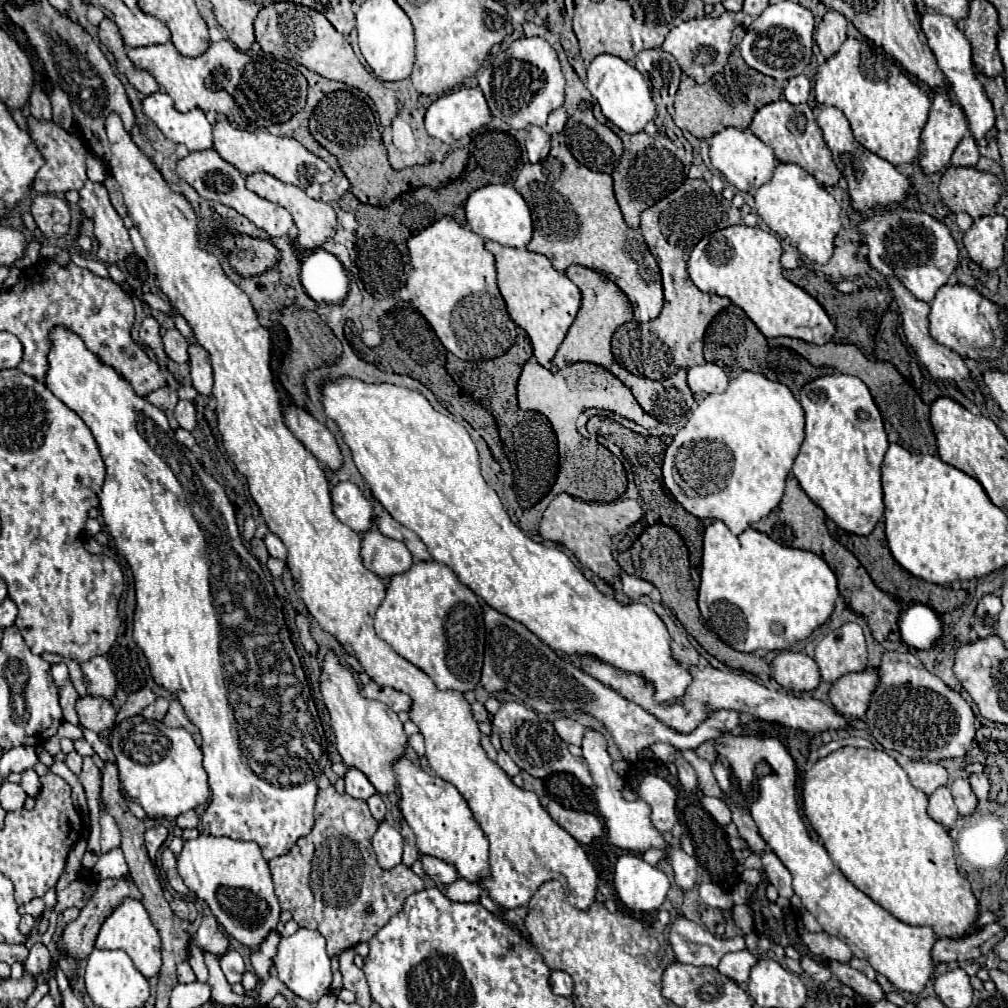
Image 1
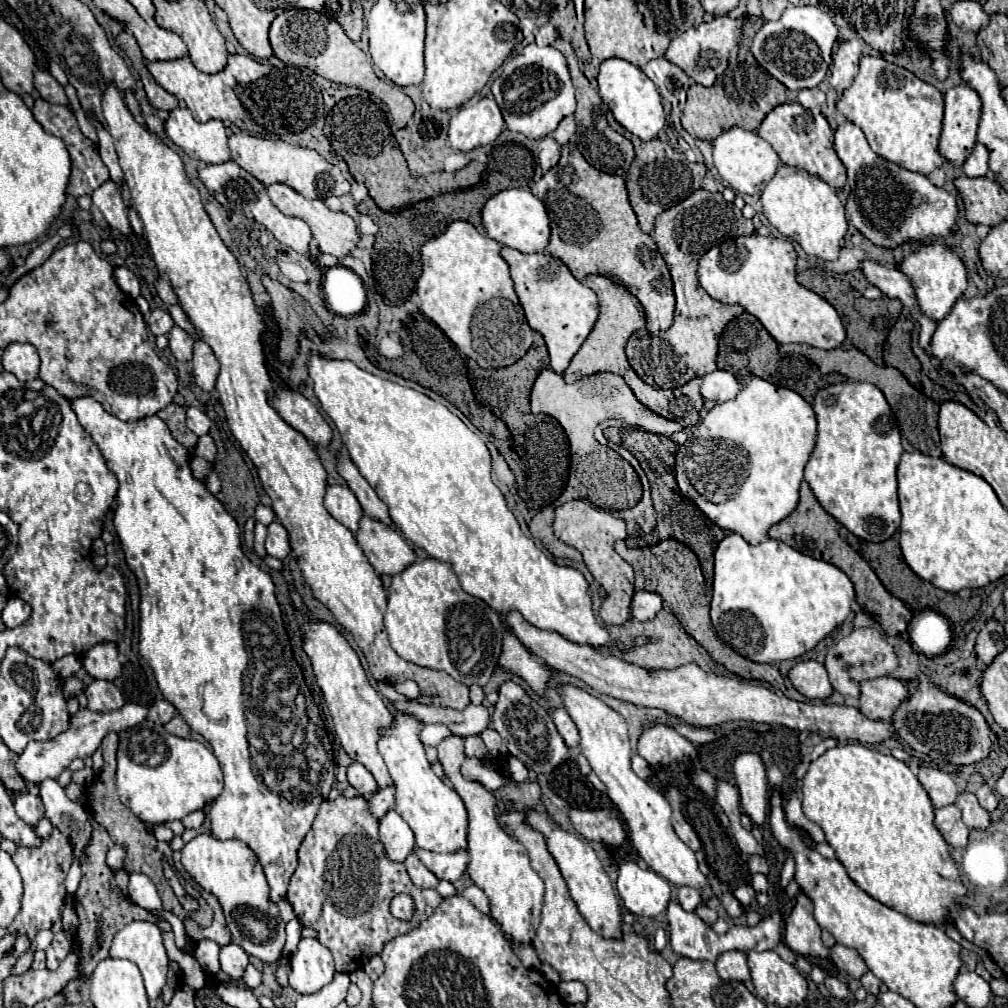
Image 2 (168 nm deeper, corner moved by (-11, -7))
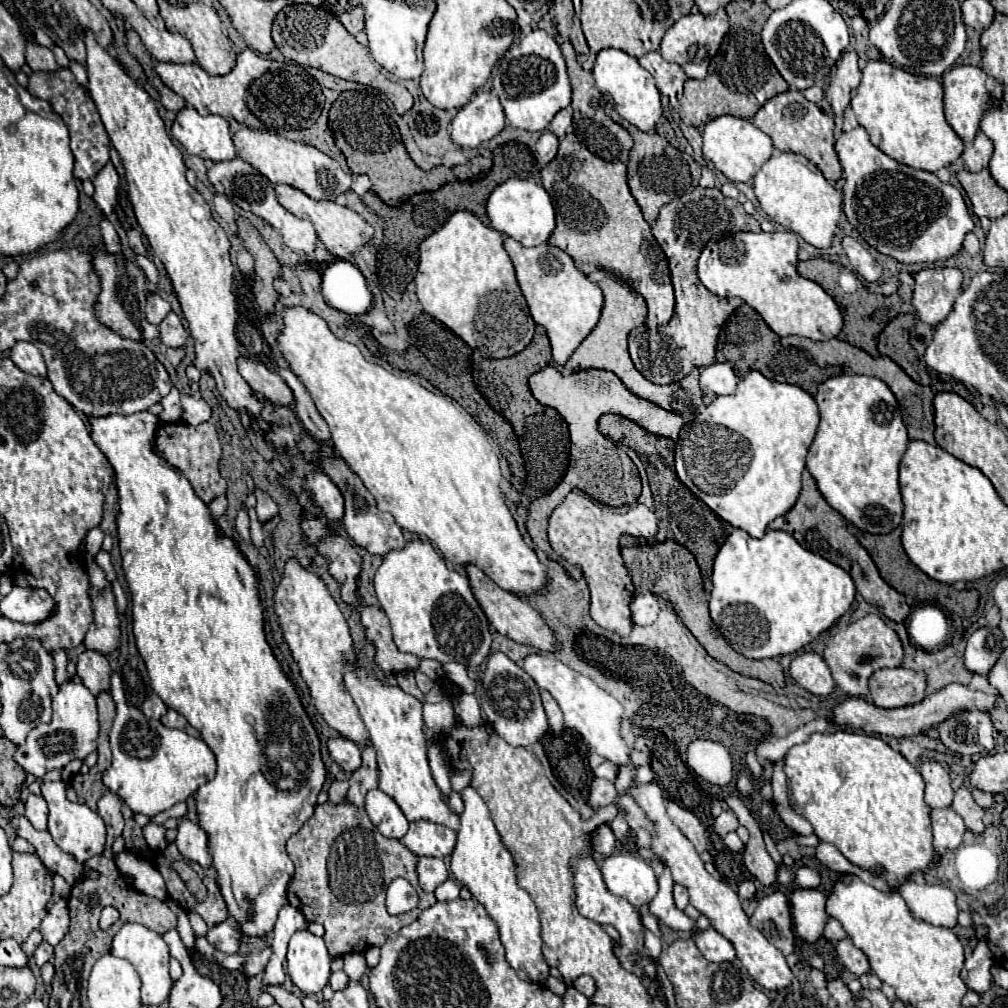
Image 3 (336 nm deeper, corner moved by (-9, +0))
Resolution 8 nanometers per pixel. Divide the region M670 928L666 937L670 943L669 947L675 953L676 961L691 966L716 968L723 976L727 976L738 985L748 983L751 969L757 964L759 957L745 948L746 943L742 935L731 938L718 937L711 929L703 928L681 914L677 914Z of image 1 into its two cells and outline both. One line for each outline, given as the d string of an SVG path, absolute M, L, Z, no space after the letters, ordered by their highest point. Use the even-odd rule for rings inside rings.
M677 914L666 937L675 953L676 961L691 966L716 968L722 958L732 952L746 950L742 935L718 937L709 928Z
M740 950L725 955L716 970L719 970L723 976L727 976L738 985L745 984L748 983L751 969L757 964L758 960L759 957L749 950Z

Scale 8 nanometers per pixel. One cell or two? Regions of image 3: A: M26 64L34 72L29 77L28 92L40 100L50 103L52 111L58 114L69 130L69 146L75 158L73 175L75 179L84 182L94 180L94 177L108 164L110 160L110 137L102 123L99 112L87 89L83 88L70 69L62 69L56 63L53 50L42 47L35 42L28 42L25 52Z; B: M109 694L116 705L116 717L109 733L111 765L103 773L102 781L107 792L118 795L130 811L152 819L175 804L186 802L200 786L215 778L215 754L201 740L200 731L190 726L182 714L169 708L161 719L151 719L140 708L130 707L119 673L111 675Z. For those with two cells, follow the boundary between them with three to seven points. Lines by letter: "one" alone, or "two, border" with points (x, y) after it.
A: two, border (58, 68), (53, 71), (36, 71), (34, 73)
B: two, border (161, 719), (168, 727), (182, 729), (190, 735), (200, 737)

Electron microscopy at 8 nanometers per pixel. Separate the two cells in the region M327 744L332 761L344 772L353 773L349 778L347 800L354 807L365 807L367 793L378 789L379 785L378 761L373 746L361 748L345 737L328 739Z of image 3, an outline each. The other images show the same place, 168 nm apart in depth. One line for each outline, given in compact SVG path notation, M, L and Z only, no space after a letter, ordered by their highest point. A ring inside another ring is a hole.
M345 737L328 739L328 752L332 761L342 768L344 772L354 773L355 769L362 765L361 747Z
M372 745L361 748L362 765L355 769L349 778L349 789L347 800L354 804L354 807L365 807L366 796L371 790L378 789L379 768L376 751Z

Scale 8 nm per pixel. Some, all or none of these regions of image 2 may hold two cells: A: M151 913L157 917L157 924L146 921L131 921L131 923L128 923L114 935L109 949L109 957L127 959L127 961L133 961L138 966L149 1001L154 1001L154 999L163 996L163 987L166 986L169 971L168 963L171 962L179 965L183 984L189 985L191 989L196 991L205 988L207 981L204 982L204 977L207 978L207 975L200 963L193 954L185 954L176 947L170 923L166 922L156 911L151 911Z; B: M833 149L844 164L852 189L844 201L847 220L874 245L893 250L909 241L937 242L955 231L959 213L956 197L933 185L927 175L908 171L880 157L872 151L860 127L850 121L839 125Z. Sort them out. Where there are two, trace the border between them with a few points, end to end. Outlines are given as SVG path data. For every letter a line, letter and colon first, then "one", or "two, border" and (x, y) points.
A: two, border (158, 924), (166, 954), (171, 961)
B: one

